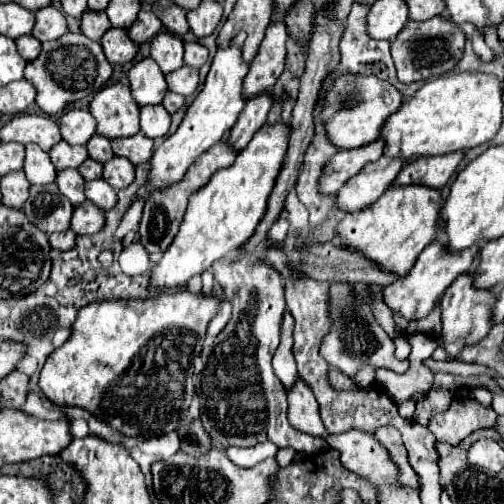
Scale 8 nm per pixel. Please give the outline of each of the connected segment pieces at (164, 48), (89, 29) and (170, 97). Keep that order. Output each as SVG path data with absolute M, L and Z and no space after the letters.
M158 33L152 39L150 57L158 63L162 73L172 73L174 69L180 69L184 65L184 49L182 39L174 33Z
M86 11L80 17L80 27L82 27L82 33L88 39L100 41L102 35L110 29L110 21L106 19L106 13L104 11Z
M168 91L168 93L166 93L166 97L164 97L164 101L162 101L162 105L164 105L164 109L172 115L172 113L176 113L176 111L184 105L184 97Z

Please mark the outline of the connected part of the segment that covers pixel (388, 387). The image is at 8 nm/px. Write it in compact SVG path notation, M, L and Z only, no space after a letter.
M410 357L410 369L404 375L398 375L388 369L378 369L376 383L398 405L410 399L410 395L416 391L428 393L432 389L434 375L428 367L422 365L422 357Z

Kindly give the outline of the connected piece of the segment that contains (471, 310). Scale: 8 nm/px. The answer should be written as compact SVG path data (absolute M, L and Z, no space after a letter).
M462 273L454 279L454 283L444 291L440 299L442 307L442 347L446 349L448 355L458 357L460 349L464 345L478 343L484 339L492 327L492 309L498 299L498 293L494 289L478 289L474 287L474 273Z

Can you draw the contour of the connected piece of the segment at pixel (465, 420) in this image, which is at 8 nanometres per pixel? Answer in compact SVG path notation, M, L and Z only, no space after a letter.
M452 399L450 407L444 413L430 417L428 429L438 441L458 445L470 433L490 427L490 423L494 423L494 417L494 409L484 407L476 399Z

